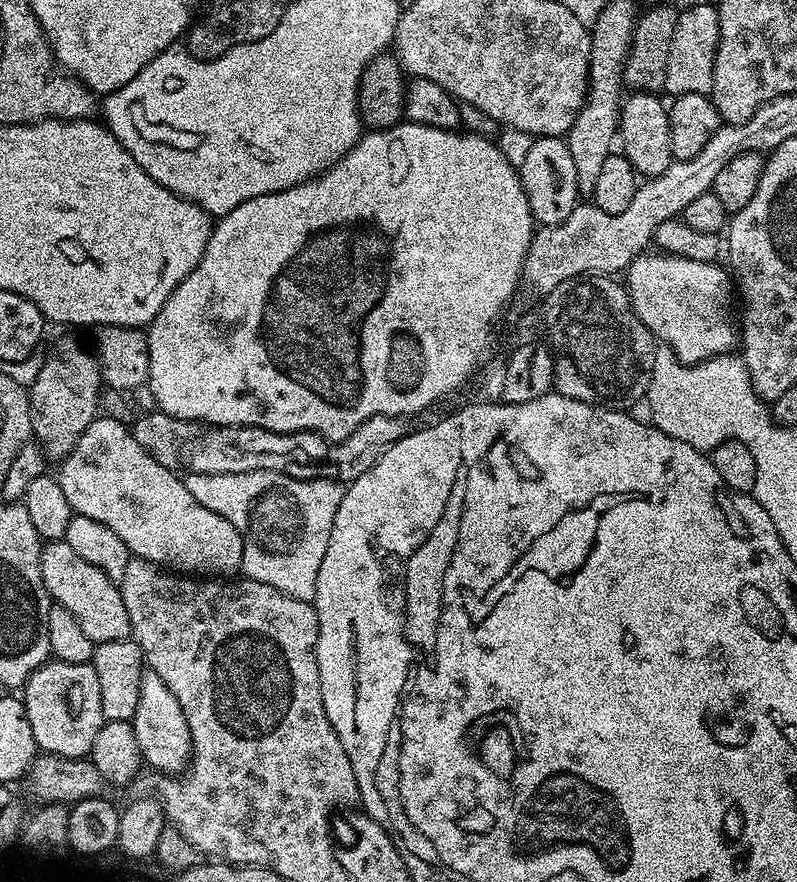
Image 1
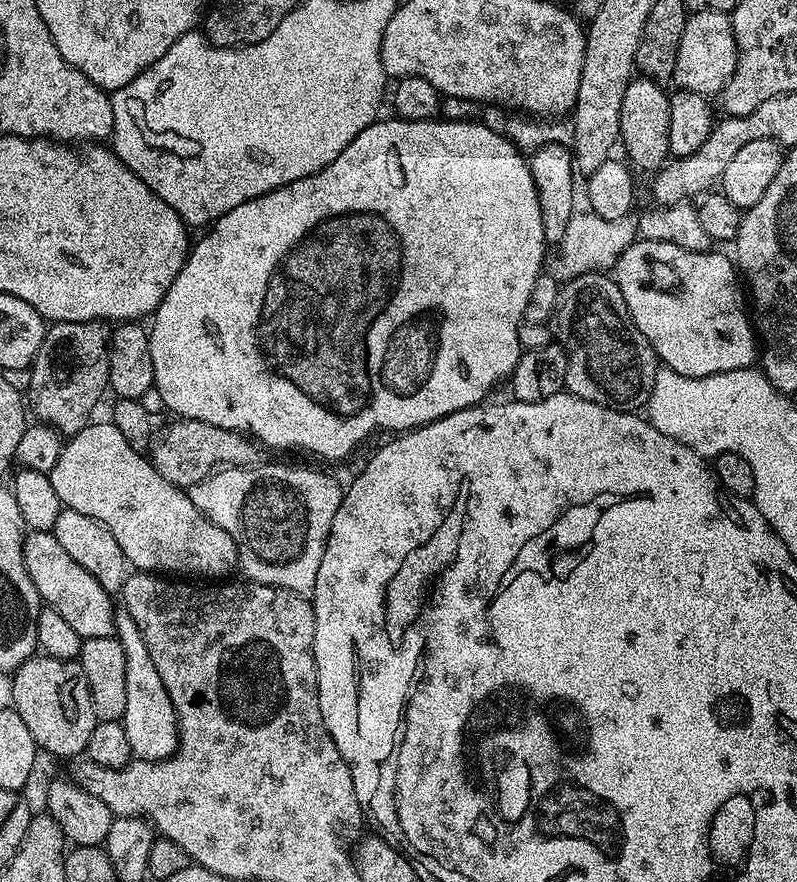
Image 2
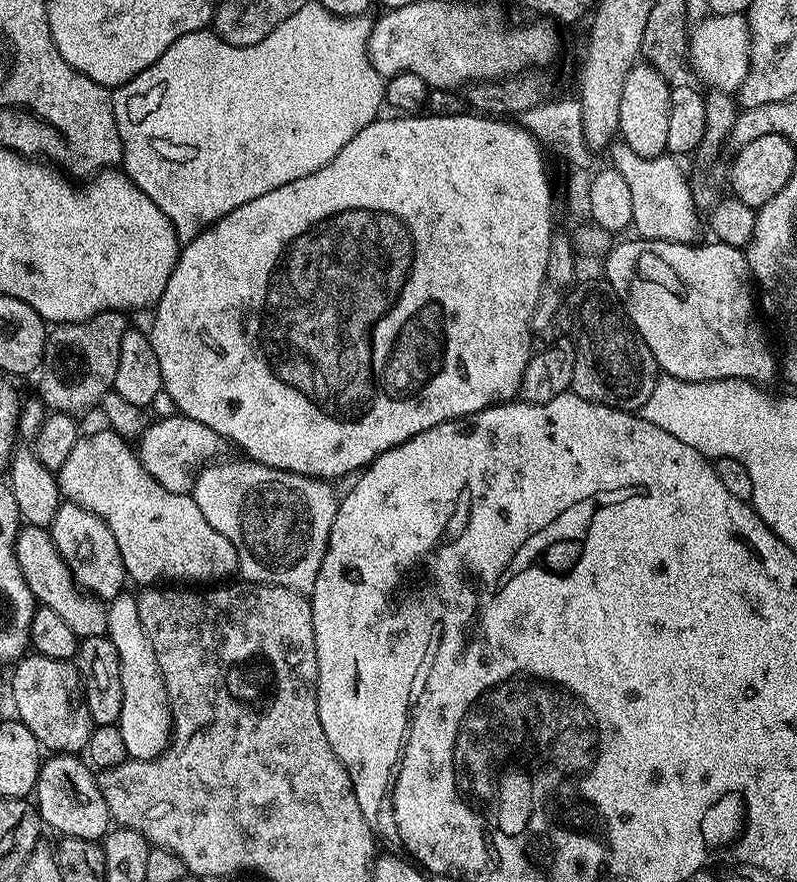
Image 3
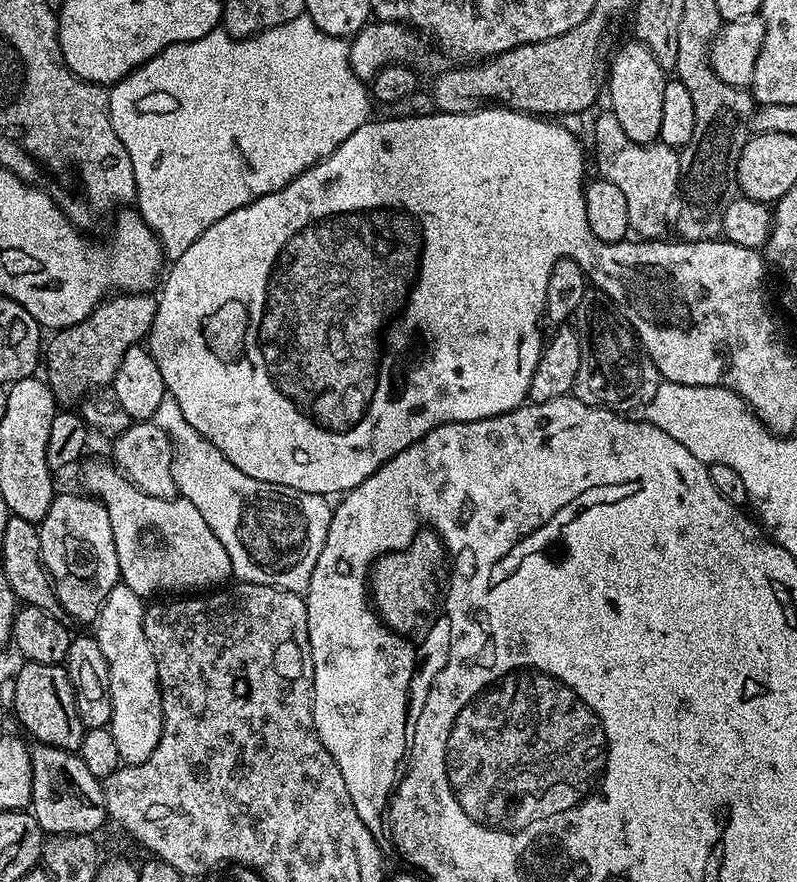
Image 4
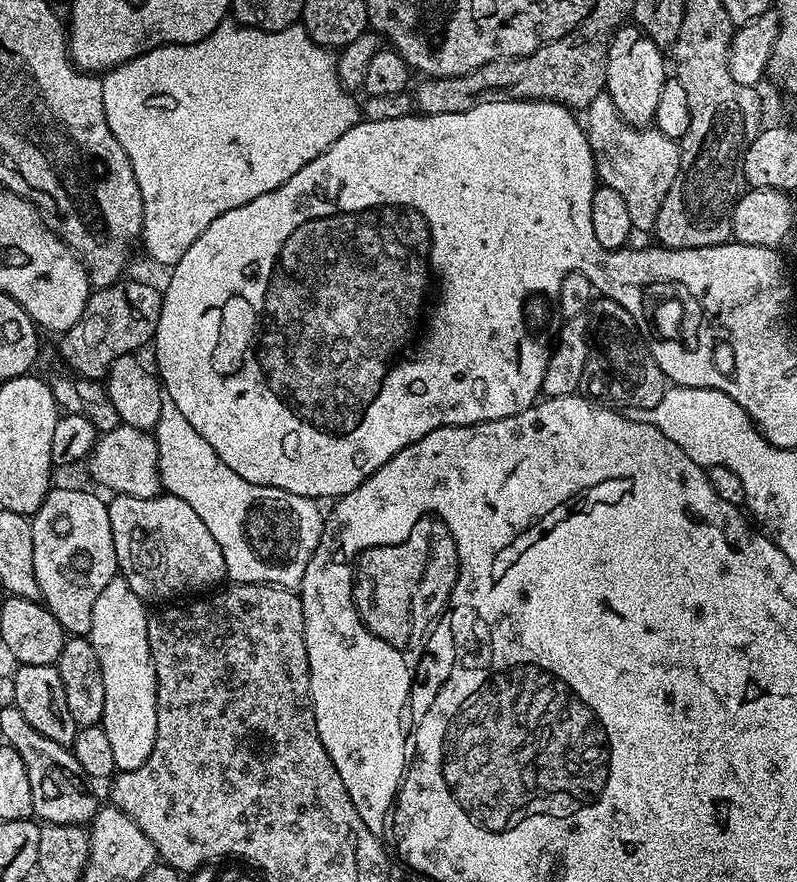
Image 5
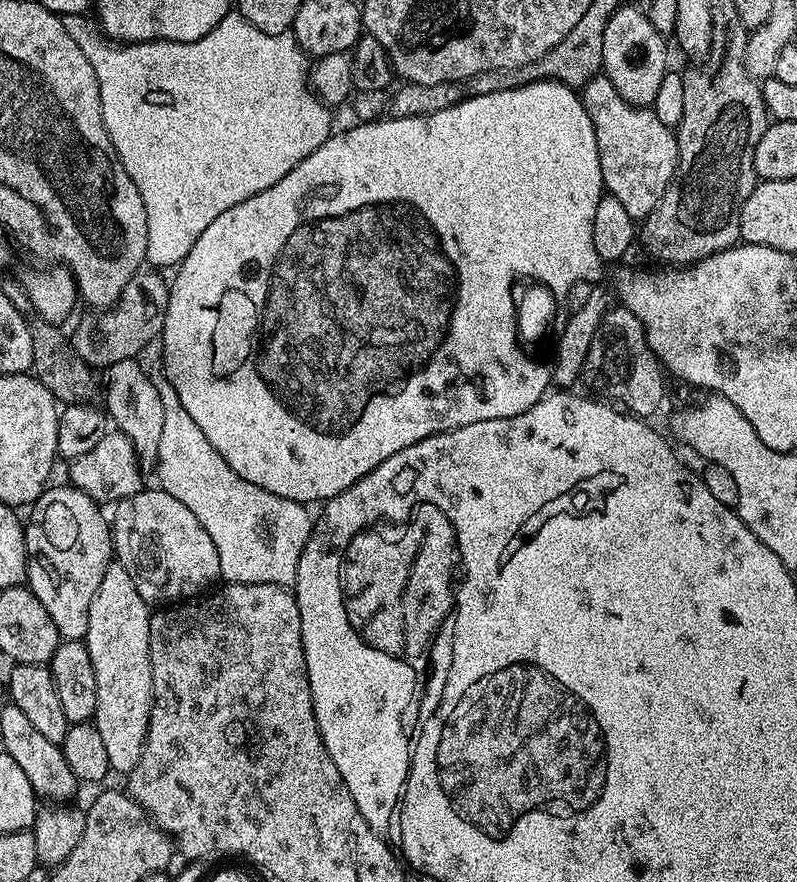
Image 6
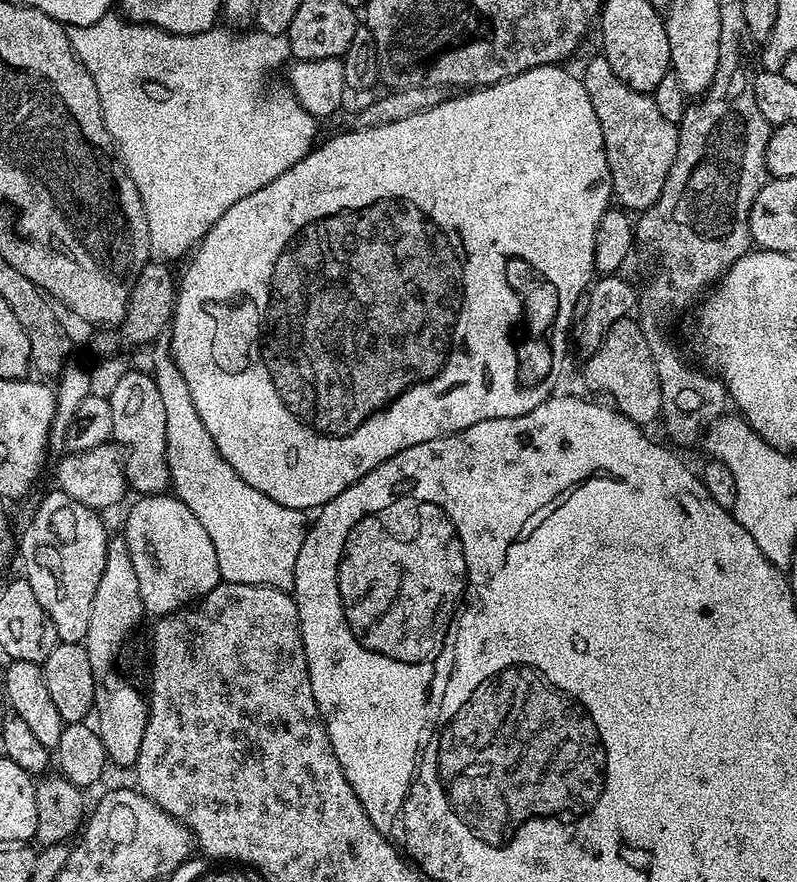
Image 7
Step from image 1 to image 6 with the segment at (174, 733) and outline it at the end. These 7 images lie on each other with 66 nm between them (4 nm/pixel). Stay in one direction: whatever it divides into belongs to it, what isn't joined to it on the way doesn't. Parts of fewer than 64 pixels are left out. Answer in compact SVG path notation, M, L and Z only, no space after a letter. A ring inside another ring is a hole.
M119 562L109 564L106 574L102 578L102 586L98 586L98 594L94 594L94 598L90 602L90 614L88 615L88 625L86 626L86 634L84 635L83 641L88 645L90 662L94 666L94 683L98 686L94 723L98 730L98 734L102 734L102 743L104 743L106 749L106 758L110 758L110 769L113 773L121 772L121 774L127 774L132 772L134 766L138 766L138 758L142 754L144 743L146 742L148 723L150 722L150 714L152 713L152 667L150 666L151 617L152 612L150 611L150 605L142 598L142 594L138 594L138 590L134 586L134 578L130 578L130 574L119 564Z

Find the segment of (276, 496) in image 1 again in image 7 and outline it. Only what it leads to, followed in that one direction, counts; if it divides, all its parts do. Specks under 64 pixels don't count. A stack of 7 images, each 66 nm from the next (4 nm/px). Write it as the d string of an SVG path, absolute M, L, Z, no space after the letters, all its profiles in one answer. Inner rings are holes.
M156 348L156 374L152 379L158 386L158 394L162 394L162 406L166 410L166 454L168 455L168 479L171 491L176 499L181 500L192 511L194 518L198 518L198 522L202 522L206 534L210 534L210 542L214 542L214 554L218 554L218 570L221 581L229 584L265 584L271 588L291 589L296 583L298 550L302 550L306 531L305 513L298 508L282 506L282 502L274 502L274 498L262 494L262 490L254 490L254 486L250 486L246 482L242 482L242 478L238 478L238 474L232 469L230 462L226 462L226 458L222 458L218 446L214 446L214 438L210 438L206 426L202 426L202 418L198 418L198 410L194 410L194 398L190 398L190 390L186 387L186 380L182 378L182 370L178 370L178 366L174 362L172 352L164 352L164 348Z

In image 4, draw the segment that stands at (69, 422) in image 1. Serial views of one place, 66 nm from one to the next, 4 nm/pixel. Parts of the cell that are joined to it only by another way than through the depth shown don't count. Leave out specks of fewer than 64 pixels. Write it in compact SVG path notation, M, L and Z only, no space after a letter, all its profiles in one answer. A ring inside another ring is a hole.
M146 292L112 294L93 308L89 316L69 328L61 328L42 352L42 372L57 401L79 401L85 394L111 385L122 354L139 345L152 329L157 297Z

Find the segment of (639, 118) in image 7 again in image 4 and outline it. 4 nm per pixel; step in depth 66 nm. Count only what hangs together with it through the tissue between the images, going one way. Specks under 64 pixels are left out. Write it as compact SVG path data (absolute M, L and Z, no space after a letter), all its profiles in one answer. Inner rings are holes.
M604 110L604 113L596 120L596 125L592 128L592 140L596 143L596 168L601 177L610 182L614 182L614 186L618 186L618 190L622 190L622 195L626 198L626 218L628 219L628 227L637 237L645 240L658 240L665 235L664 231L669 231L670 228L670 217L673 215L674 209L678 204L678 189L680 187L680 153L677 149L666 146L662 143L654 144L639 144L634 142L634 138L630 138L626 135L626 130L622 130L622 126L618 126L618 118L610 110Z

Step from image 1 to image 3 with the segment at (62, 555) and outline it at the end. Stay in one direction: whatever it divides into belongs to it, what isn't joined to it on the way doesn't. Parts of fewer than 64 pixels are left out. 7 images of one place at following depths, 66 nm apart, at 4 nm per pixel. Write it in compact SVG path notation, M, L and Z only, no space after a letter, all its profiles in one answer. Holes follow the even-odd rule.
M30 524L21 527L16 534L16 561L22 570L22 578L32 591L37 605L54 610L65 620L66 626L74 630L78 638L102 636L108 630L108 609L105 601L81 590L67 562L58 554L52 541L52 533L47 527Z

